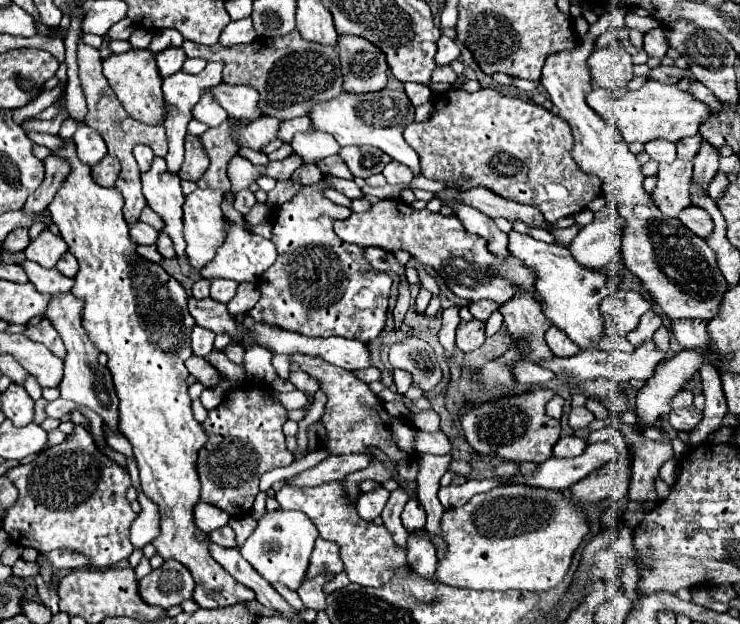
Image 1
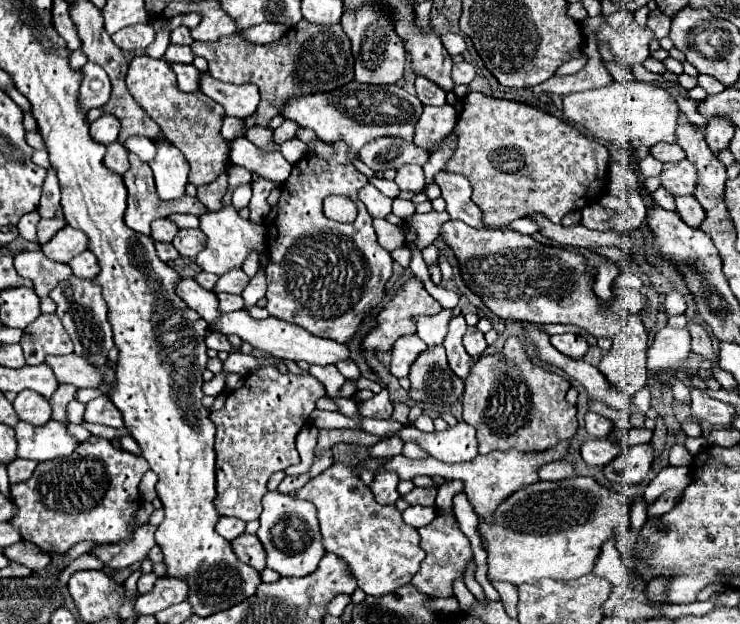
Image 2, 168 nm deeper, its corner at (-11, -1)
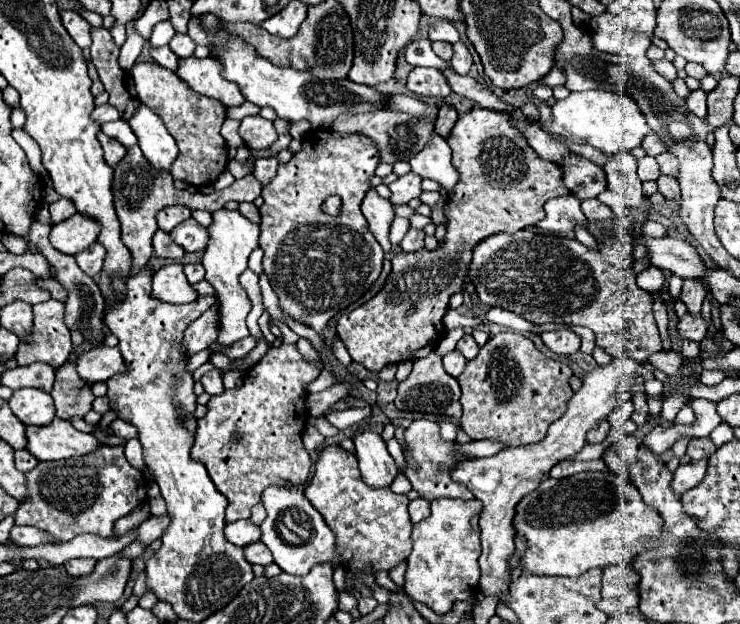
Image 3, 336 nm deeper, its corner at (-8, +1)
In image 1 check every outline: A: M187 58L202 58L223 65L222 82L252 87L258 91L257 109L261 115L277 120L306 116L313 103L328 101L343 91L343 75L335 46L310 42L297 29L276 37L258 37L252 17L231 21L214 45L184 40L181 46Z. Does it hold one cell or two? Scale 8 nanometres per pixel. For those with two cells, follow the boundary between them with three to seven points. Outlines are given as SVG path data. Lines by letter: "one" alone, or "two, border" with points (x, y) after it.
A: two, border (259, 37), (248, 43), (231, 46), (219, 43)

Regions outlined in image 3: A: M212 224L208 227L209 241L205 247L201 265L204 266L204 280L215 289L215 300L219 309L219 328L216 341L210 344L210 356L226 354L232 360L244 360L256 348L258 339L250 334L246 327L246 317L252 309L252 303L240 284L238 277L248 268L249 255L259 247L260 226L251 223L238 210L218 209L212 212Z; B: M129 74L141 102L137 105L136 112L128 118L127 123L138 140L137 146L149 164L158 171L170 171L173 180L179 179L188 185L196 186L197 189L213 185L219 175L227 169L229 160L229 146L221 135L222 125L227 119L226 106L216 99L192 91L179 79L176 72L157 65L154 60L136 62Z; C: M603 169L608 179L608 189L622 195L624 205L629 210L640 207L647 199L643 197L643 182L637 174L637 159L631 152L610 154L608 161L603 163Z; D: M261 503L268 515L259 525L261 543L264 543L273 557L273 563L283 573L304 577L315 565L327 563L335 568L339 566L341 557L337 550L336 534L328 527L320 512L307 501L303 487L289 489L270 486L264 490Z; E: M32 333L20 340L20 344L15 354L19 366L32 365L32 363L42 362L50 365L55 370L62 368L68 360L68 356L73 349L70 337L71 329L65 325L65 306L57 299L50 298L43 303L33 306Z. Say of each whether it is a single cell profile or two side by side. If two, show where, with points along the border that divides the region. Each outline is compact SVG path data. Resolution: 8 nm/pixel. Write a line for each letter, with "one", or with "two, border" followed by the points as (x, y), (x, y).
A: two, border (250, 335), (248, 334), (234, 342), (223, 353)
B: two, border (141, 102), (159, 116), (175, 141), (177, 154), (170, 165), (170, 170)
C: one
D: one
E: one

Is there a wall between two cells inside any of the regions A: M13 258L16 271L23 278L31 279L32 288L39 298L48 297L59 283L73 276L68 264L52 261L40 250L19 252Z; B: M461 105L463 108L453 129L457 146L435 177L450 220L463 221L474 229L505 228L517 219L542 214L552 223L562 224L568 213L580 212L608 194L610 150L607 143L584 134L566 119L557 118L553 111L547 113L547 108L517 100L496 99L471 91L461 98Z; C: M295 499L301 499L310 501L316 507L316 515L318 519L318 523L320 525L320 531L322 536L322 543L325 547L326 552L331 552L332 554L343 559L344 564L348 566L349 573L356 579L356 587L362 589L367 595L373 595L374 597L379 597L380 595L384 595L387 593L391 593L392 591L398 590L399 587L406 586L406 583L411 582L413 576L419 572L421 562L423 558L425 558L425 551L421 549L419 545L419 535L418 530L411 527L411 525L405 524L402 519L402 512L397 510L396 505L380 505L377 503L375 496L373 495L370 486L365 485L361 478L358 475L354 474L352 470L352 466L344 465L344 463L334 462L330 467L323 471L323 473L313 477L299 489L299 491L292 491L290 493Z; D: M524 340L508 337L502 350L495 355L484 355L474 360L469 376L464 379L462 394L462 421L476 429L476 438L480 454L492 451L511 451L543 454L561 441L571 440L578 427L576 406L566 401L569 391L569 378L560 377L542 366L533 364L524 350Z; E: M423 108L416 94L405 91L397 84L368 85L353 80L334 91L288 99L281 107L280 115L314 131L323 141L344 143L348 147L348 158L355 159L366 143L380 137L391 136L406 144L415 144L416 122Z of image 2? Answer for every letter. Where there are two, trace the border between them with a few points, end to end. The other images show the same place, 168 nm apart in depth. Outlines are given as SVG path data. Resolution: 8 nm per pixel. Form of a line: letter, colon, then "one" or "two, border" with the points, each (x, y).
A: one
B: two, border (442, 170), (461, 174), (468, 181), (470, 198), (482, 212), (488, 227)
C: one
D: one
E: one

